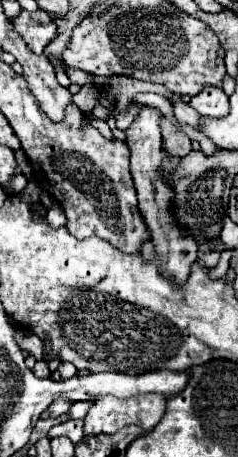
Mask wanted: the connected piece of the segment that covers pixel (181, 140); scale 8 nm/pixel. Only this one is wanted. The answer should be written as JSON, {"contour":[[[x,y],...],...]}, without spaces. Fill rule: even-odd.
{"contour":[[[161,117],[159,121],[161,125],[161,135],[163,135],[163,143],[165,143],[165,151],[169,157],[185,157],[191,153],[191,139],[179,129],[177,123]]]}

